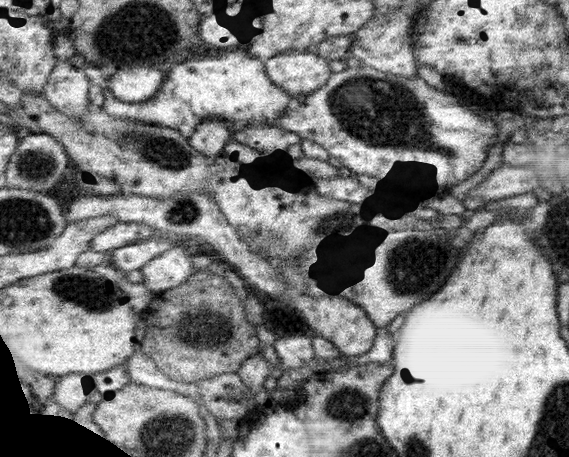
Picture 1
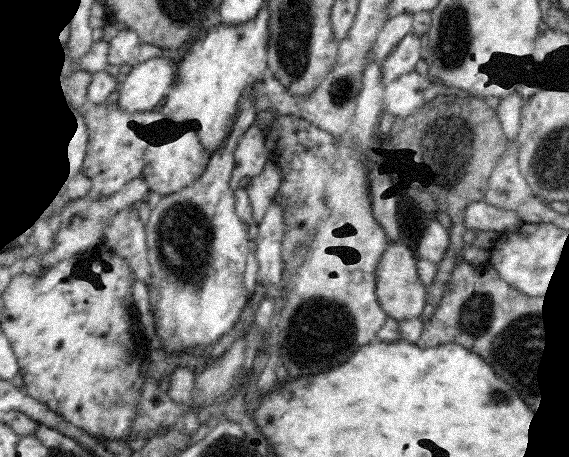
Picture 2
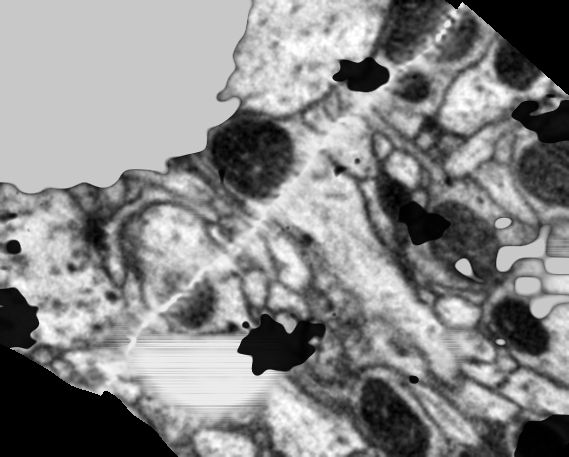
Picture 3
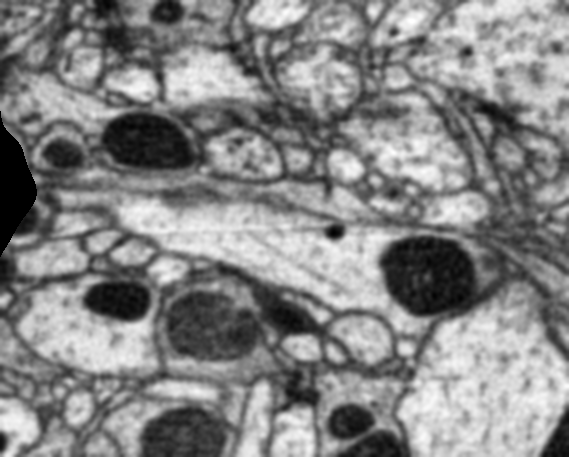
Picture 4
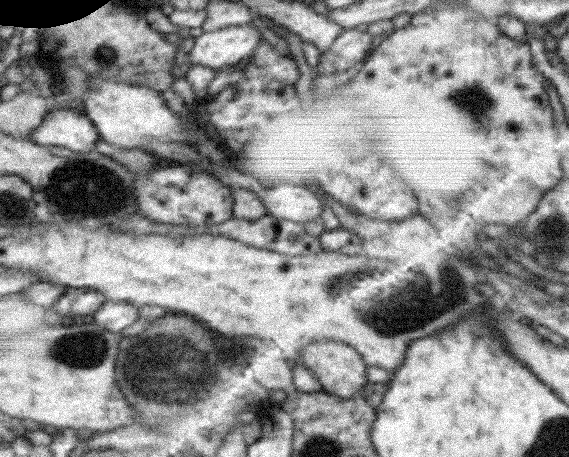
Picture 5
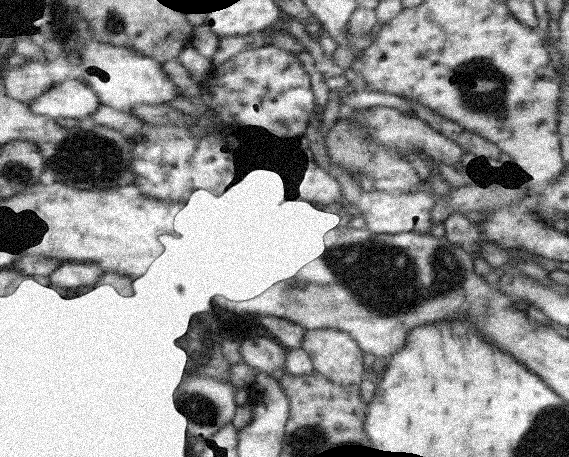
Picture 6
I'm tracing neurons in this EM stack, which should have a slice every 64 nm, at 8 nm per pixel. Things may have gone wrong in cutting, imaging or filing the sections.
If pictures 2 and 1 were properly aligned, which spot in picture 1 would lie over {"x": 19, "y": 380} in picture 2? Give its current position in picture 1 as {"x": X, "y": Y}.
{"x": 559, "y": 0}

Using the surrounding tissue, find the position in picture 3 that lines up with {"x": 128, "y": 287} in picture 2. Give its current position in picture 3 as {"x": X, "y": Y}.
{"x": 109, "y": 290}

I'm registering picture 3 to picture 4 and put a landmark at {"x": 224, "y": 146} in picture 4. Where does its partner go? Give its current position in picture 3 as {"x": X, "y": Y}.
{"x": 339, "y": 376}

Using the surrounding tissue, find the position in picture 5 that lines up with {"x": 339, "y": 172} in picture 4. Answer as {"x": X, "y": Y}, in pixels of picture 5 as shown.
{"x": 286, "y": 207}

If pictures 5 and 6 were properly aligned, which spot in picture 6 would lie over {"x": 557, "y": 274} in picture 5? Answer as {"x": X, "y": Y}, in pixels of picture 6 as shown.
{"x": 551, "y": 260}

